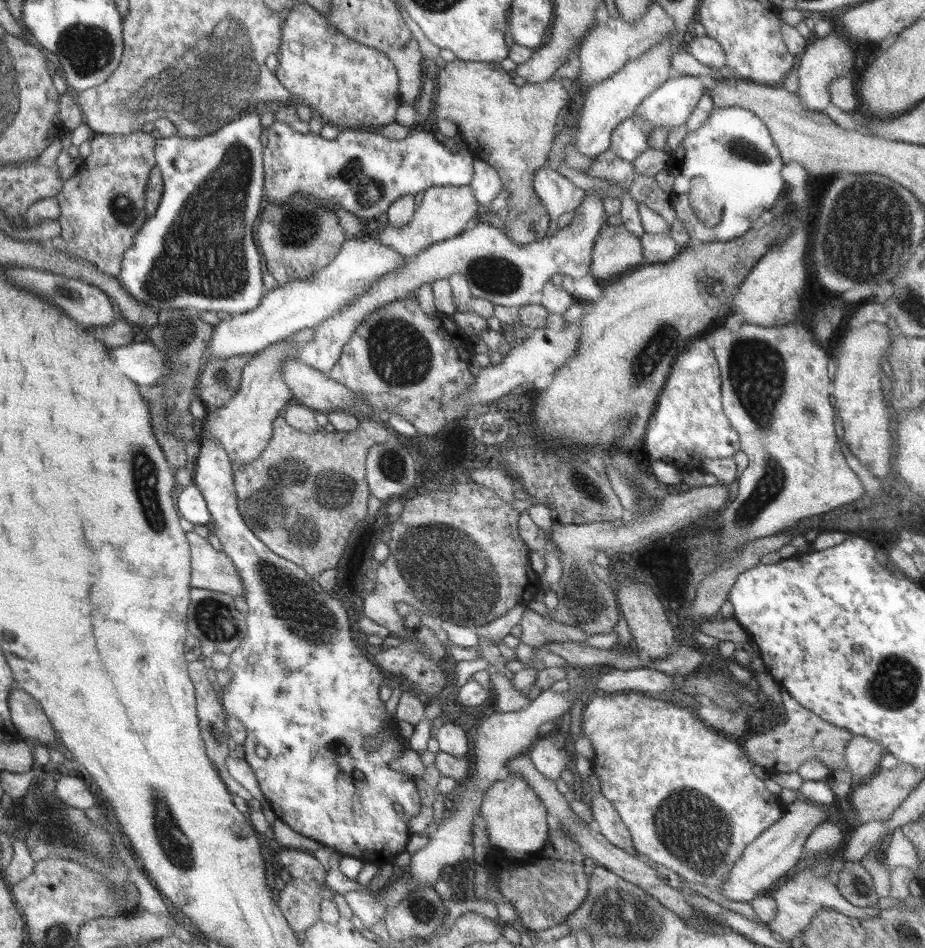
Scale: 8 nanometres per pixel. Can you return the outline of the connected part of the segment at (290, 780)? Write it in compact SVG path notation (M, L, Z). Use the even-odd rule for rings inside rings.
M203 440L201 449L198 456L195 458L194 468L192 469L192 484L196 485L200 492L203 494L207 502L211 522L210 528L213 534L218 536L222 550L232 559L235 567L240 573L240 580L242 586L245 588L245 598L249 606L248 615L245 619L248 621L247 636L241 642L241 646L234 650L229 655L229 667L227 670L234 672L234 678L228 685L222 687L219 692L221 703L225 707L225 711L230 713L231 717L238 717L246 727L246 740L243 743L245 746L245 755L242 757L248 761L250 768L254 769L256 780L260 789L262 790L265 801L270 803L270 808L274 811L277 819L286 822L290 828L303 836L312 838L316 842L320 842L322 846L330 848L336 852L341 852L341 855L350 855L363 862L370 862L376 866L383 866L384 864L394 864L396 856L404 853L404 848L408 844L408 828L407 822L410 818L420 814L422 804L420 803L420 793L416 789L416 779L404 775L404 773L396 772L392 768L392 763L406 750L406 738L404 738L398 729L398 721L395 718L389 718L382 704L382 700L378 698L378 688L382 686L384 674L378 666L374 666L364 654L362 650L354 644L352 640L352 628L350 628L350 618L346 616L346 608L332 598L328 592L319 586L316 578L312 578L308 572L305 571L299 564L294 564L294 561L286 560L285 557L278 556L273 549L270 549L245 523L244 517L239 511L239 504L237 503L236 484L233 476L234 464L231 463L229 453L222 444L218 444L218 440ZM251 654L258 654L260 659L254 665L248 663L248 656ZM366 737L382 737L383 744L380 748L365 748L363 742ZM256 746L265 746L268 749L269 755L267 758L260 758L255 754Z

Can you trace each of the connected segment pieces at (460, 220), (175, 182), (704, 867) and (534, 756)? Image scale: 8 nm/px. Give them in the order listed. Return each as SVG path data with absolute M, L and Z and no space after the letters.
M470 185L432 187L419 195L412 220L406 226L398 228L397 225L392 226L389 222L386 226L371 222L371 232L368 232L368 238L397 249L402 256L408 258L420 254L422 250L435 242L462 234L479 218L478 208L480 206Z
M260 109L251 110L249 113L242 113L235 121L225 124L221 130L214 134L198 137L179 136L158 137L157 140L157 164L164 177L164 192L158 203L157 211L150 220L147 220L141 228L133 246L125 252L124 263L122 263L119 278L122 287L132 294L134 299L152 307L154 311L166 311L171 309L196 309L196 311L227 312L233 316L251 312L260 305L260 298L264 296L266 288L262 284L262 260L260 260L260 248L254 244L252 228L260 214L262 200L264 200L265 189L265 168L263 167L263 147L260 145L259 136L262 136L262 121Z
M640 691L594 693L585 700L581 730L582 734L590 739L594 749L594 758L591 760L592 772L602 783L602 794L610 800L619 818L627 826L634 844L633 852L674 870L685 884L690 882L702 884L702 886L708 886L712 892L720 893L721 884L729 876L734 863L741 857L744 850L784 816L785 807L782 807L781 799L768 791L764 780L754 775L752 770L754 764L741 747L738 738L727 737L710 729L705 722L702 722L694 709L689 709L683 704L673 703L662 697L651 696Z
M566 731L557 734L542 735L526 753L535 768L548 780L556 781L561 778L562 772L567 769L566 763L570 760L566 752Z

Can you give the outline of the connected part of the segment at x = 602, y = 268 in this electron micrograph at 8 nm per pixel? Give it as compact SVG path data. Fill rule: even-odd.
M606 225L593 242L591 274L600 286L638 269L643 262L641 240L624 225Z

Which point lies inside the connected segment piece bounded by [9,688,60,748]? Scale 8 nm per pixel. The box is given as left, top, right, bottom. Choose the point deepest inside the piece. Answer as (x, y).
(27, 714)

